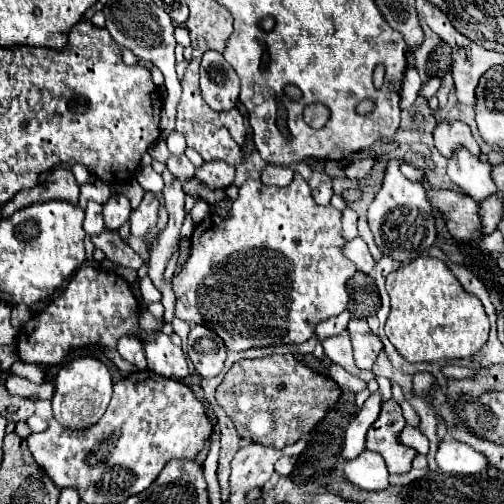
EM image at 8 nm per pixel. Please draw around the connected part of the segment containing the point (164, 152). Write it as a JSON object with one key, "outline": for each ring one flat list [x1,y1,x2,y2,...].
{"outline":[[161,139,158,141,159,142,156,142,150,146,154,148,149,148,149,153,154,160,165,163,171,154,167,148,165,141]]}

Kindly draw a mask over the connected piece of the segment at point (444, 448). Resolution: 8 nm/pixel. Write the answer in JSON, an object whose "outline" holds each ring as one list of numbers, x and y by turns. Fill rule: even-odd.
{"outline":[[444,438,436,450,436,464,448,474,478,474,486,470,488,460,468,444]]}

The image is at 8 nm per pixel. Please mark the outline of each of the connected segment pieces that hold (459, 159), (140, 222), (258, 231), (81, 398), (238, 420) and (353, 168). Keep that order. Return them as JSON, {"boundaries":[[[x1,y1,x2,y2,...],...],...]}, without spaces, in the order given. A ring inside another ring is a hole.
{"boundaries":[[[458,148,448,162,450,180,476,202,482,202,498,192,490,172,492,166,488,162,482,162,478,156,472,156,464,148]],[[144,192,144,198,136,210,130,214,130,224,132,224,132,236,144,238,144,234,156,224,158,220,158,208,160,200,152,192]],[[294,174,294,180,284,188,266,186,260,180,246,180,232,204,230,218,224,220,210,214,196,224,190,238,190,258,172,278,176,318,214,330,228,350,240,352,258,346,304,344,316,336,316,324,344,312,348,308,346,282,354,276,356,266,342,256,342,212,316,204,310,192,310,186,300,174]],[[90,356,76,358,76,360,64,364,60,368,54,384,56,384,54,398,52,398,54,418,70,430,82,430,82,428,96,424,102,418,102,414,106,412,106,406,112,396,112,376,110,376,108,366]],[[276,354,276,356,256,358,256,360,234,362,216,392,218,404,232,418,242,438,250,442,260,442,264,446,274,446,274,448,284,448,288,444,294,444,302,434,308,434,324,418,328,408,332,408,332,404,338,398,340,398,340,388,334,380,316,374,314,370,298,362,292,354]],[[362,158,362,160,356,160,356,162,352,162,348,168,346,168,346,178,350,178,350,180,360,180,360,178,364,178,370,170,372,170,372,164,374,164,374,160,372,158]]]}

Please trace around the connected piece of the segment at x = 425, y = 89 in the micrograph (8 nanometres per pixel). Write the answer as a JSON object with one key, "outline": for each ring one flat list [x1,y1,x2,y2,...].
{"outline":[[433,76,428,80,428,82,426,82,426,84,422,86,419,92,419,96,428,100,429,98,431,98,436,94,440,86,441,86,441,78]]}

